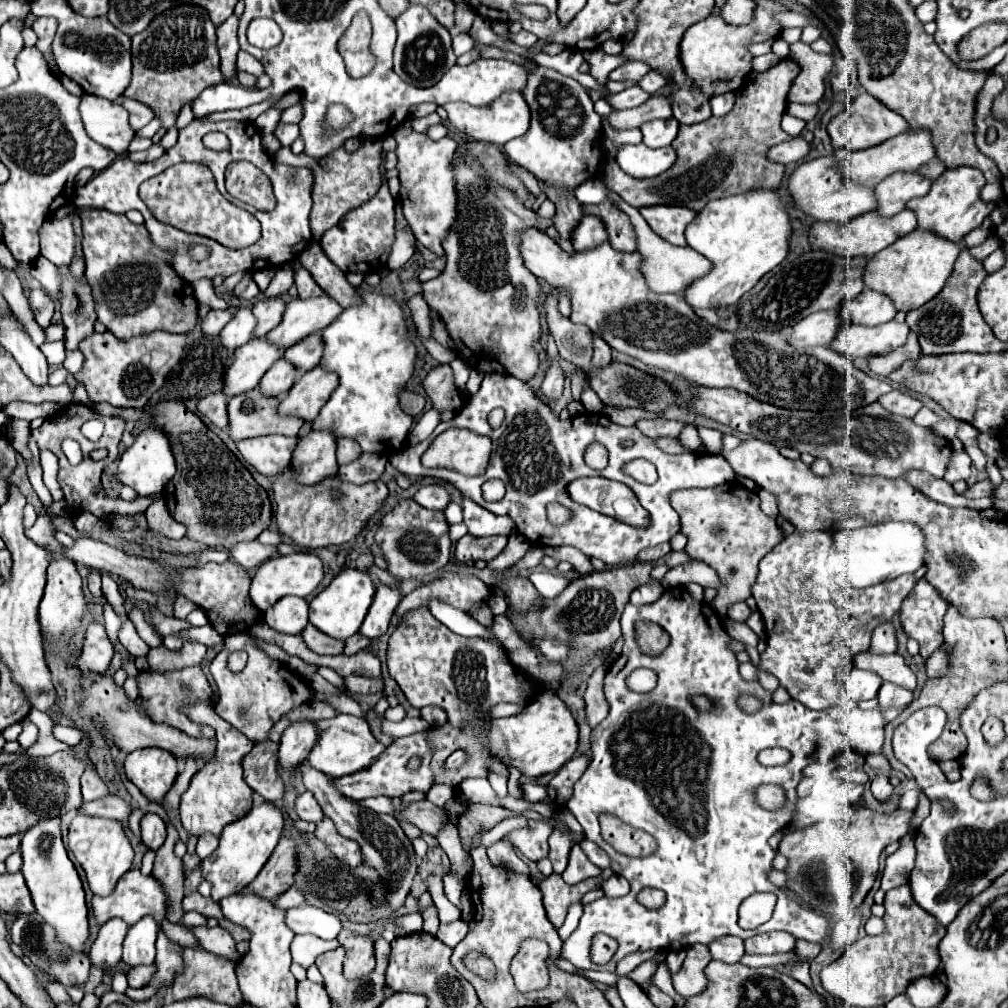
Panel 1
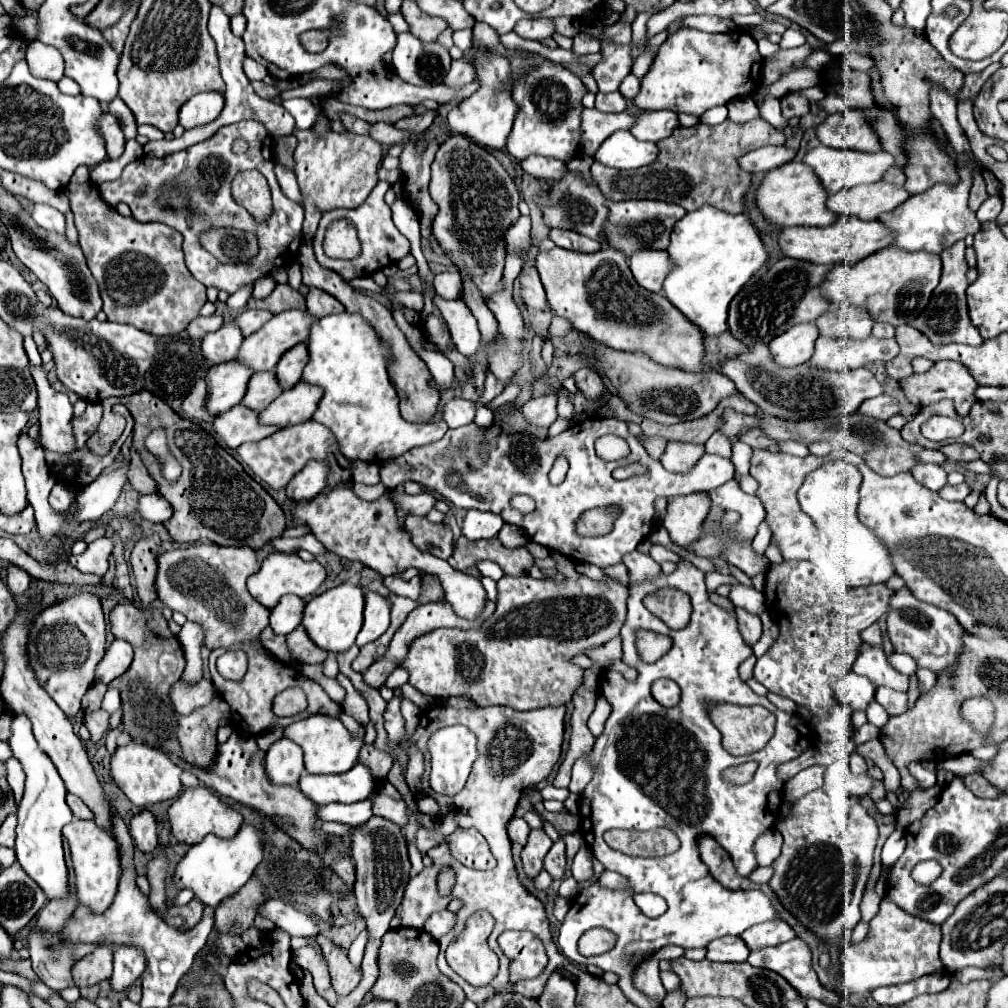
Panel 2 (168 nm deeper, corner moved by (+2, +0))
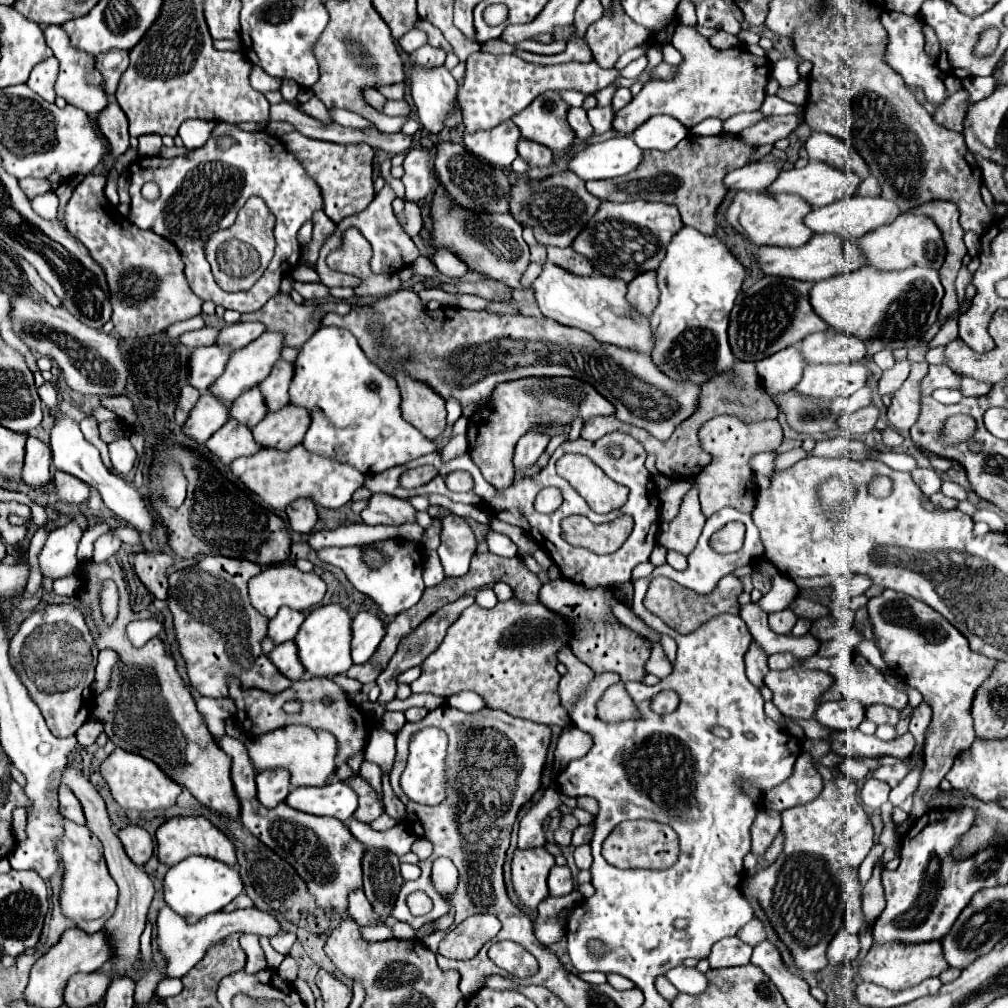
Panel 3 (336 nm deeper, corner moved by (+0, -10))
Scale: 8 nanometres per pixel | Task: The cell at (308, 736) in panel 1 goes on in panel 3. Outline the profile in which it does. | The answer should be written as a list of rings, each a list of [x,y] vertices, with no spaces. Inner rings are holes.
[[[266,769],[256,775],[258,801],[264,807],[276,807],[292,791],[290,773],[286,769]]]

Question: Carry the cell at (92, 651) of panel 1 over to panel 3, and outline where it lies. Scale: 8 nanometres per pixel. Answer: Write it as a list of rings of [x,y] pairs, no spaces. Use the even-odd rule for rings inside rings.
[[[50,603],[50,605],[46,605],[46,609],[34,611],[30,615],[30,619],[26,619],[20,625],[18,633],[10,641],[10,663],[12,663],[14,671],[18,673],[18,677],[22,679],[22,683],[26,685],[34,703],[40,707],[48,729],[56,737],[70,737],[88,721],[90,707],[94,701],[90,685],[94,681],[94,669],[98,663],[98,647],[94,643],[94,637],[92,637],[88,625],[86,625],[84,613],[78,605]]]

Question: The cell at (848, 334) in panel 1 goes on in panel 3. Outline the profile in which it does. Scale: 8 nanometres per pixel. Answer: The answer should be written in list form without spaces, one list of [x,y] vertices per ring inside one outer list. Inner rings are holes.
[[[830,363],[830,365],[806,365],[802,381],[796,389],[808,397],[834,399],[840,395],[852,395],[864,387],[868,371],[862,363]]]

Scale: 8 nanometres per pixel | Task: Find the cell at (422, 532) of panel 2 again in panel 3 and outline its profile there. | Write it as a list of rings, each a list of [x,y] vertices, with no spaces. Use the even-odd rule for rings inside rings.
[[[446,515],[442,521],[438,555],[446,577],[460,577],[468,571],[470,557],[476,551],[476,541],[472,529],[464,519]]]

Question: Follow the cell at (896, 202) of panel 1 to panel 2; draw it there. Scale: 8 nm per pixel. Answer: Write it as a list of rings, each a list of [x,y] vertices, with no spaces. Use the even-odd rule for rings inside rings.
[[[868,183],[844,189],[828,197],[826,205],[836,215],[854,215],[864,221],[874,221],[878,215],[896,209],[910,195],[892,183]]]

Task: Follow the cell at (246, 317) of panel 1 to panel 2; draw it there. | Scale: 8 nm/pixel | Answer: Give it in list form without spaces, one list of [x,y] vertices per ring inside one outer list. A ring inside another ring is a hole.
[[[232,321],[224,323],[218,331],[204,335],[202,345],[200,345],[204,363],[208,363],[208,367],[214,367],[224,361],[232,361],[238,355],[242,339],[244,337],[242,337],[240,329]]]

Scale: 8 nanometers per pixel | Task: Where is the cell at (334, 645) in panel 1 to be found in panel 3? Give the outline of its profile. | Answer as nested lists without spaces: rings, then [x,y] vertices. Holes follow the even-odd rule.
[[[286,641],[274,647],[274,651],[268,655],[270,661],[292,681],[298,681],[306,675],[306,669],[298,657],[298,649],[294,641]]]

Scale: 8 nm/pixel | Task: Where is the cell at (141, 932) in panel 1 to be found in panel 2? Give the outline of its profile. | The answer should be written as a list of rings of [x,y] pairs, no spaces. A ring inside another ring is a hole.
[[[122,945],[114,953],[114,971],[110,977],[110,985],[114,993],[122,993],[132,987],[140,975],[144,973],[144,951],[134,945]]]

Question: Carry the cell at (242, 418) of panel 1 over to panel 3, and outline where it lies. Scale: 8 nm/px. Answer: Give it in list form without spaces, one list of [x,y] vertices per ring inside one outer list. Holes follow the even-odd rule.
[[[228,419],[224,427],[220,427],[208,441],[206,447],[222,461],[222,463],[232,463],[238,457],[244,455],[254,455],[256,451],[262,449],[262,445],[258,445],[252,439],[252,433],[246,425],[238,423],[236,419]]]

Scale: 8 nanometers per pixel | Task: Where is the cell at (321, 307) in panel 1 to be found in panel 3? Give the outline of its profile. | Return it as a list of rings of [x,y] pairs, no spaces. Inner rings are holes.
[[[266,331],[254,343],[236,351],[234,357],[230,357],[230,365],[226,365],[226,371],[222,373],[222,377],[218,377],[218,381],[214,381],[214,387],[210,385],[210,391],[214,391],[214,395],[224,397],[228,403],[232,403],[240,393],[262,383],[270,375],[276,361],[280,361],[280,357],[282,357],[282,347],[284,347],[282,337],[284,335],[278,333],[278,331]]]

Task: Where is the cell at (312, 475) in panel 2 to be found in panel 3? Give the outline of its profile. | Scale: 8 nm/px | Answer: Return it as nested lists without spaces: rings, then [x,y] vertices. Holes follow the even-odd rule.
[[[308,497],[292,501],[286,507],[286,515],[290,519],[290,527],[298,533],[310,533],[316,525],[316,505]]]

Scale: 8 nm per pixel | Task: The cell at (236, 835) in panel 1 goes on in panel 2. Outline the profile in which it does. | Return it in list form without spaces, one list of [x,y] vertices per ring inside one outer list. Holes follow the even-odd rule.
[[[242,825],[232,839],[220,839],[216,835],[204,837],[202,843],[192,845],[176,865],[172,875],[178,889],[190,889],[196,899],[204,905],[216,907],[228,895],[234,895],[254,873],[262,861],[262,839],[260,831],[252,825]]]

